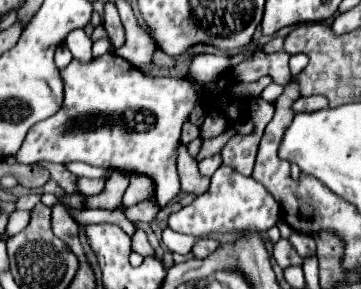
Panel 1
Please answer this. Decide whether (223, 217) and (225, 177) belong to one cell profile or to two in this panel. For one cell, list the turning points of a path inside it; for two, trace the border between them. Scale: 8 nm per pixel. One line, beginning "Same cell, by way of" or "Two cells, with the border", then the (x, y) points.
Same cell, by way of (228, 198)

